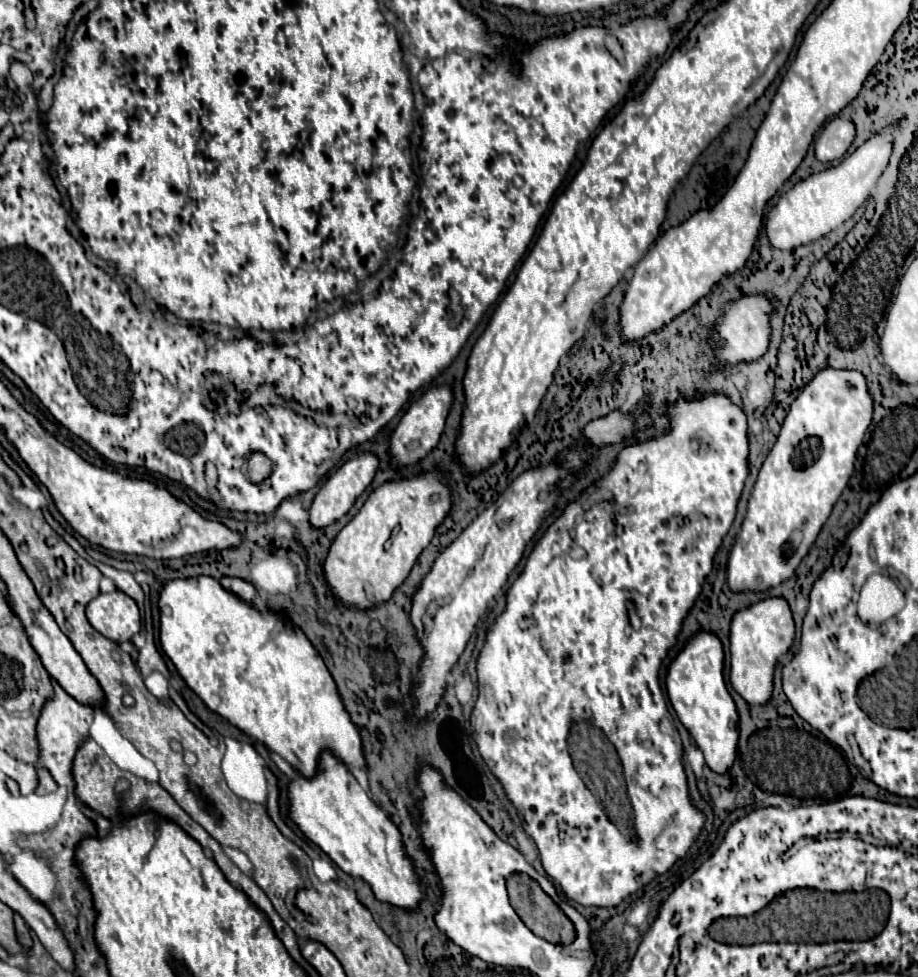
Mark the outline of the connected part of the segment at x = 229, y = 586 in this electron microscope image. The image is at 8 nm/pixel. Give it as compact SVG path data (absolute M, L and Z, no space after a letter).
M225 576L225 578L221 578L219 580L219 584L225 588L225 590L229 590L231 594L235 594L237 598L241 598L241 600L245 600L245 602L255 602L255 588L249 584L249 582L245 582L245 580L239 580L239 578L229 578L229 576Z

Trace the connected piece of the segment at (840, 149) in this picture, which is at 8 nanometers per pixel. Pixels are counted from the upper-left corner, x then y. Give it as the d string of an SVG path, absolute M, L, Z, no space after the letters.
M833 118L815 142L815 156L821 162L841 160L855 140L855 124L849 118Z

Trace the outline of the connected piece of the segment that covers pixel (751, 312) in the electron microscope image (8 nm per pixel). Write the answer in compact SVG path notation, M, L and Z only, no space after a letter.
M743 296L741 300L733 302L723 318L717 322L719 336L725 340L725 346L721 350L721 358L727 362L749 362L757 360L767 352L769 342L769 312L773 308L773 302L769 296Z

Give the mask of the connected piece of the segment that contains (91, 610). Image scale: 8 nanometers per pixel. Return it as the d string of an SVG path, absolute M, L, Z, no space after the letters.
M121 590L99 594L87 604L85 612L91 626L113 642L131 640L141 628L137 604Z

